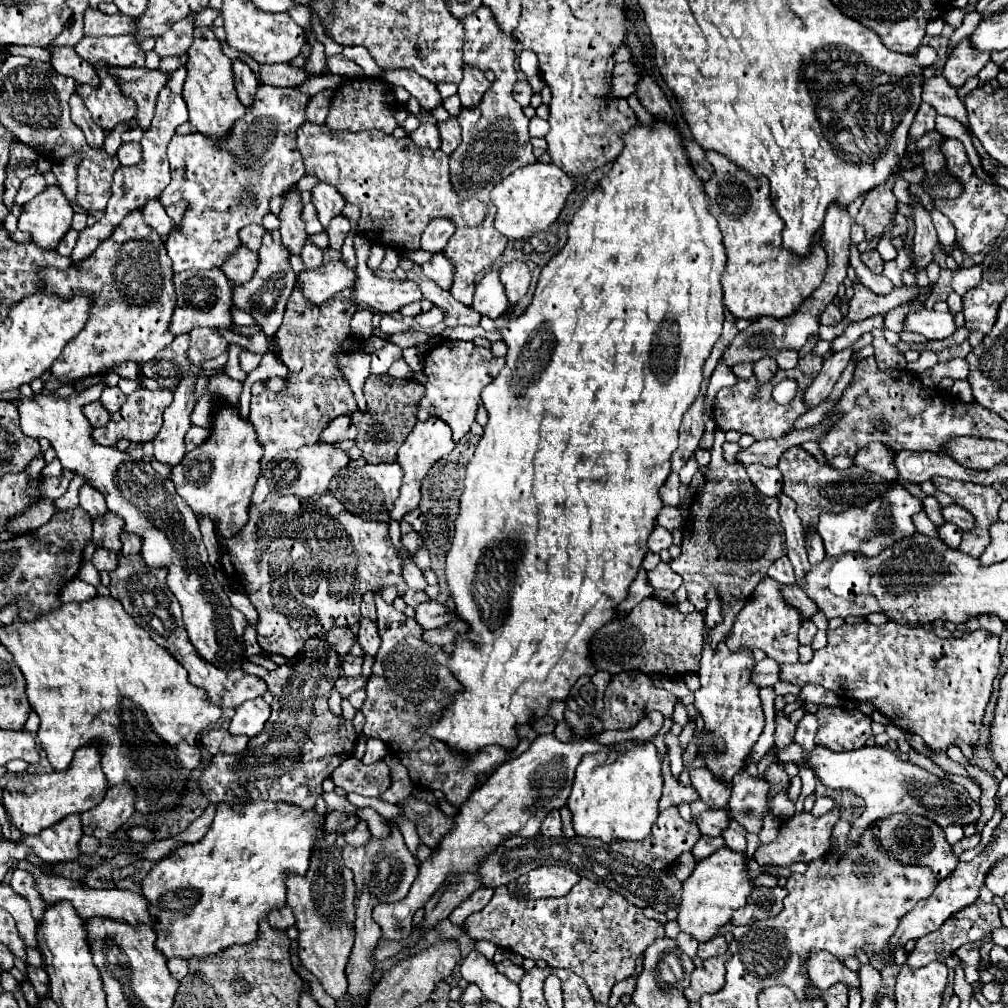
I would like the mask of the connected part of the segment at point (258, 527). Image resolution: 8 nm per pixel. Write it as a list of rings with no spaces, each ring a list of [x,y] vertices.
[[[325,492],[325,494],[319,494],[319,496],[311,496],[311,498],[301,498],[301,496],[277,496],[277,494],[269,494],[261,504],[251,504],[249,506],[249,520],[247,524],[231,538],[223,538],[223,536],[217,536],[219,544],[221,544],[221,554],[219,554],[219,562],[221,562],[221,568],[229,580],[229,586],[239,592],[239,594],[247,594],[251,604],[255,606],[257,614],[259,614],[259,620],[255,624],[257,628],[257,642],[263,650],[267,652],[273,652],[273,654],[279,654],[279,656],[285,656],[285,658],[291,658],[295,656],[295,652],[301,652],[305,642],[311,638],[311,636],[321,636],[325,632],[329,632],[331,628],[337,628],[337,626],[353,626],[357,624],[357,612],[359,612],[359,604],[361,604],[361,596],[371,590],[375,592],[375,588],[387,588],[387,586],[395,586],[399,590],[399,596],[403,596],[403,592],[407,592],[407,584],[401,576],[401,562],[397,558],[397,552],[389,540],[389,534],[387,534],[387,522],[371,522],[371,520],[363,520],[359,516],[353,516],[331,492]]]

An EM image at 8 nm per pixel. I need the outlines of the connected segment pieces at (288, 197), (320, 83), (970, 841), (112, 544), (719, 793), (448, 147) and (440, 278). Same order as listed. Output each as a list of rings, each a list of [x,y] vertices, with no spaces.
[[[293,186],[287,194],[285,194],[285,202],[279,214],[281,220],[281,238],[283,244],[293,252],[299,254],[305,240],[307,240],[307,232],[305,232],[305,224],[301,220],[301,190],[297,186]]]
[[[325,74],[325,76],[315,76],[315,78],[311,78],[311,80],[305,82],[303,86],[299,86],[299,90],[301,90],[301,92],[309,92],[311,96],[315,96],[319,90],[327,90],[327,88],[335,90],[335,88],[339,88],[342,82],[342,76]]]
[[[973,834],[973,836],[969,836],[969,838],[965,836],[965,838],[959,840],[957,844],[953,844],[953,852],[955,852],[955,856],[961,856],[961,852],[975,848],[975,846],[979,844],[979,840],[981,840],[981,836],[977,836],[977,834]]]
[[[105,512],[99,518],[93,518],[93,542],[97,548],[107,548],[107,550],[121,550],[121,540],[119,534],[123,532],[123,518],[117,516],[115,512]]]
[[[699,768],[691,772],[691,782],[707,806],[717,806],[717,808],[727,806],[731,798],[731,788],[721,784],[719,778],[713,776],[713,772],[709,772],[709,768]]]
[[[449,118],[445,122],[439,122],[437,128],[441,132],[441,150],[449,156],[461,144],[461,128],[459,128],[459,122],[455,118]]]
[[[433,254],[433,258],[429,262],[425,262],[423,266],[423,274],[429,276],[431,280],[435,280],[443,290],[449,290],[453,284],[453,264],[445,254]]]

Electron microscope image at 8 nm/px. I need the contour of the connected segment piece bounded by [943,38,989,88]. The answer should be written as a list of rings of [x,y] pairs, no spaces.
[[[963,38],[959,46],[949,54],[947,64],[943,68],[943,76],[951,86],[961,88],[967,78],[977,76],[979,70],[989,62],[989,52],[979,52],[971,46],[969,38]]]

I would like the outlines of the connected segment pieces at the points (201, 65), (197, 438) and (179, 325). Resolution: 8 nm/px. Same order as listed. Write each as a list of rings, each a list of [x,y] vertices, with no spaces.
[[[195,28],[193,44],[187,50],[187,54],[189,62],[187,62],[183,98],[189,108],[191,128],[205,134],[215,142],[215,146],[219,146],[219,142],[223,142],[231,134],[233,124],[241,120],[247,112],[247,108],[237,98],[231,60],[221,52],[221,42],[215,38],[211,28]]]
[[[191,426],[191,430],[187,432],[185,436],[185,448],[191,450],[191,448],[197,448],[199,444],[203,444],[203,440],[209,436],[209,430],[207,428],[197,428],[197,426]]]
[[[213,268],[207,272],[179,272],[173,276],[177,306],[171,320],[171,332],[183,334],[201,326],[209,328],[229,328],[231,326],[231,284],[221,268]]]

